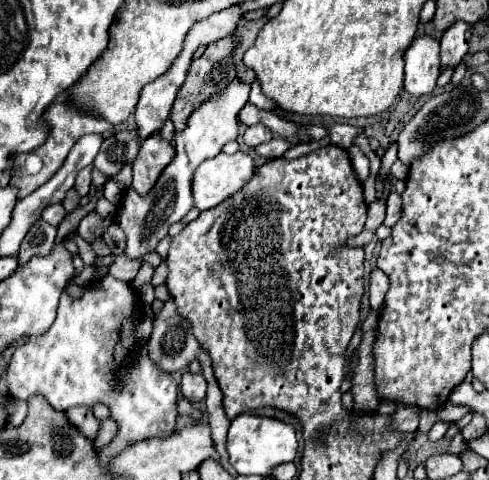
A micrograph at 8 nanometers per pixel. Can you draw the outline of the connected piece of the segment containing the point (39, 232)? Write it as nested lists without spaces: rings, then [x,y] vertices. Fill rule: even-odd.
[[[38,220],[30,232],[26,234],[26,238],[22,240],[20,246],[20,254],[18,254],[18,264],[24,266],[28,264],[34,256],[48,256],[52,246],[56,242],[56,228],[46,224],[44,220]]]

